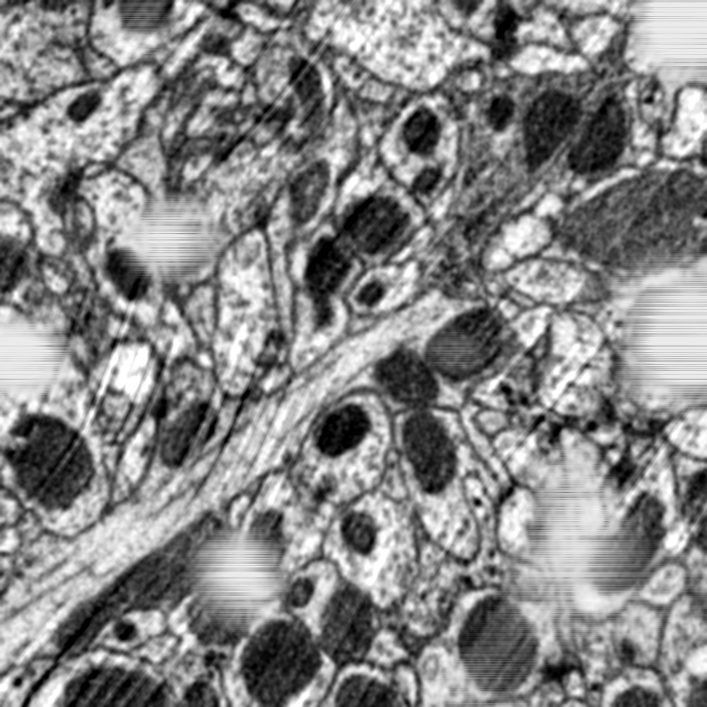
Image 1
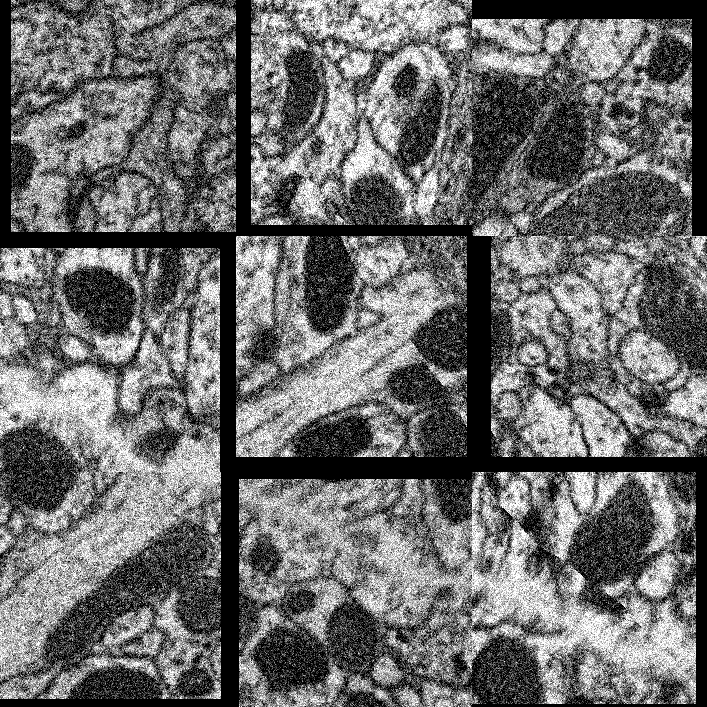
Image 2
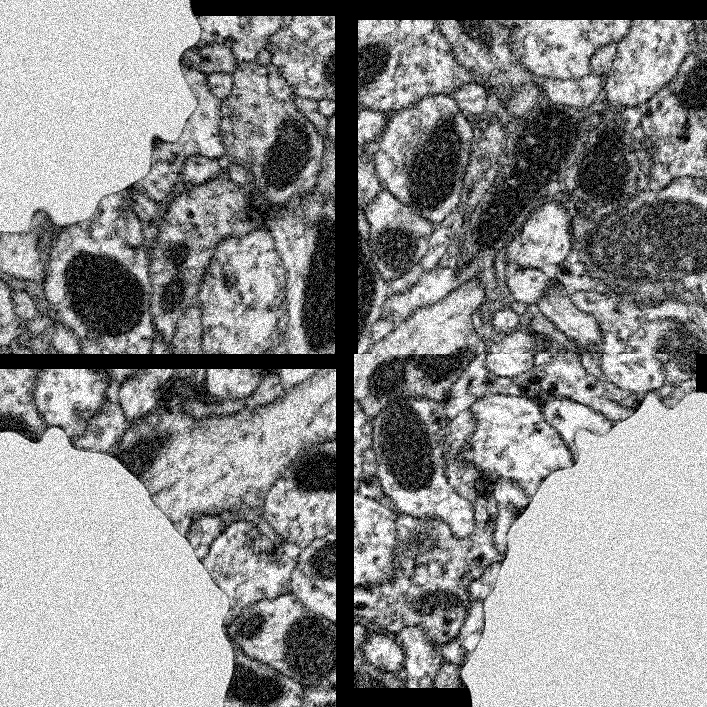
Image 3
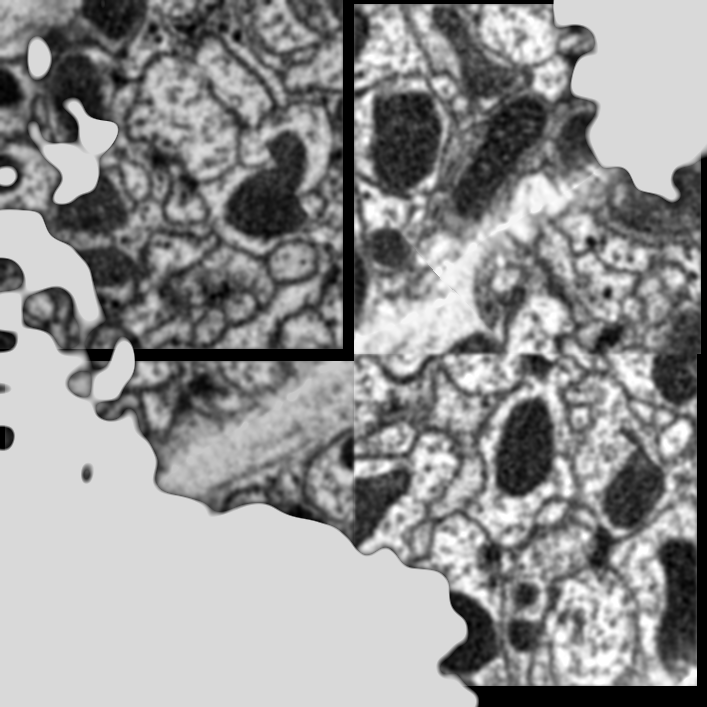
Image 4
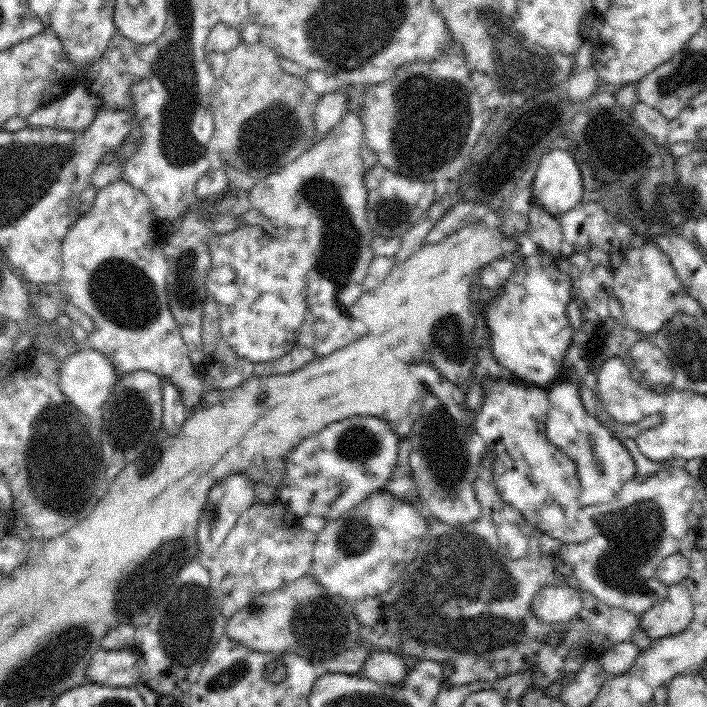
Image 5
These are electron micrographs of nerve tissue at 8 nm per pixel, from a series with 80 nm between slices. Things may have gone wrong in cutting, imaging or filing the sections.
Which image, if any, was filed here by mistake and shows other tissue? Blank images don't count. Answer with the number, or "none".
none

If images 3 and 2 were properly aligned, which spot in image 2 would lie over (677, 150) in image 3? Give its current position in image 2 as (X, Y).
(643, 128)

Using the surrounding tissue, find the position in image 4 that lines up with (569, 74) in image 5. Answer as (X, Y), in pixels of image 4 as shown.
(539, 84)

